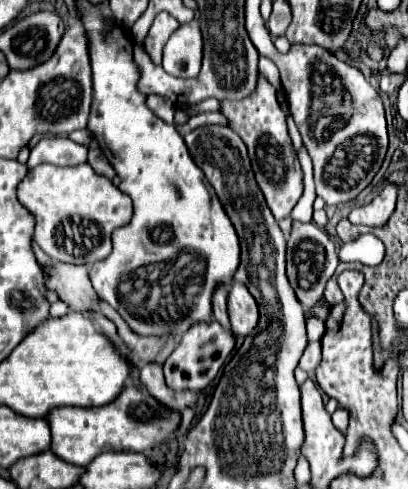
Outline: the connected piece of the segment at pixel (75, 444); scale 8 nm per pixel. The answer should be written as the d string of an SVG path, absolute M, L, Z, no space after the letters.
M129 384L121 396L101 408L77 408L61 406L47 416L53 432L51 452L61 460L87 466L95 456L103 452L151 452L167 444L181 424L181 412L169 410L155 400L145 388Z

